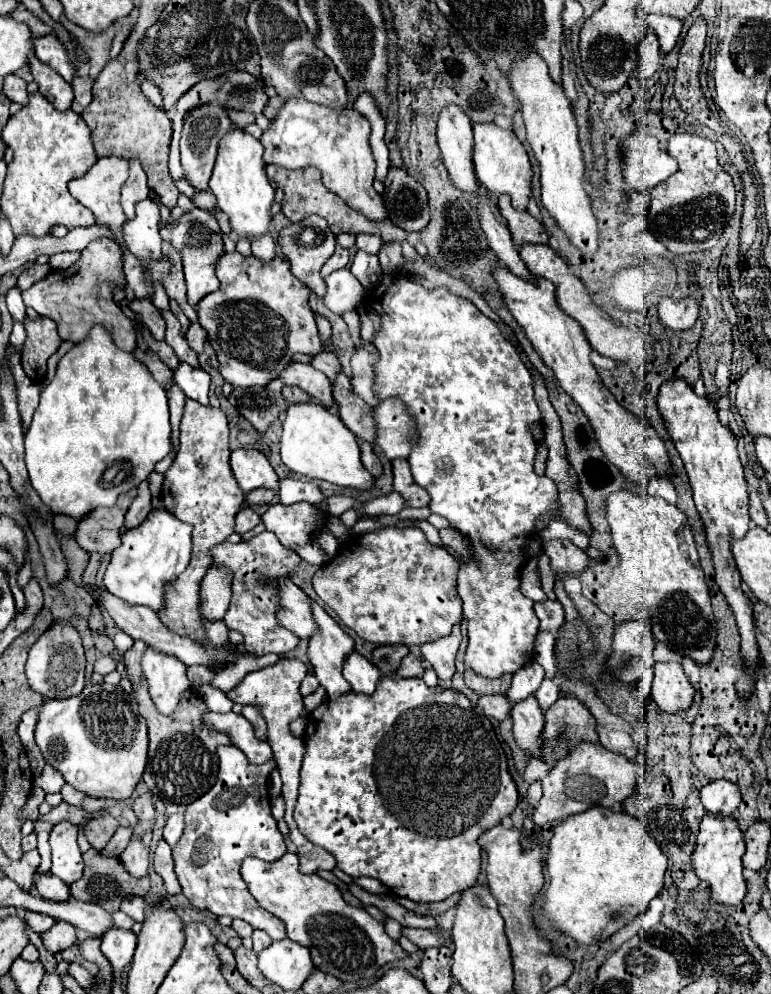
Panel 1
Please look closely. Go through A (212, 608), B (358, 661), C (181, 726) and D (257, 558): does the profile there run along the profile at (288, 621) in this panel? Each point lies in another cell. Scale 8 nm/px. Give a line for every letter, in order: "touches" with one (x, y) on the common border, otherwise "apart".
A: apart
B: apart
C: apart
D: touches (279, 608)

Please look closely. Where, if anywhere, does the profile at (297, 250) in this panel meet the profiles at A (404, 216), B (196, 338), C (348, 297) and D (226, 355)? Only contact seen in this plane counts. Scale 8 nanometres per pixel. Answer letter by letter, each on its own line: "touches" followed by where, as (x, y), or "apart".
A: apart
B: apart
C: touches (325, 288)
D: touches (293, 274)

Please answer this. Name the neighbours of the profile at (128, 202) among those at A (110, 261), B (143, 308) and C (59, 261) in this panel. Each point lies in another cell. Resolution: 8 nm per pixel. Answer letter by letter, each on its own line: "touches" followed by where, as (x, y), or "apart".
A: apart
B: apart
C: apart

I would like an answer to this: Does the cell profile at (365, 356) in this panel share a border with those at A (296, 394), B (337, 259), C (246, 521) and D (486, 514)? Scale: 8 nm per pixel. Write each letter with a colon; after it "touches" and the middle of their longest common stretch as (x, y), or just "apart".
A: apart
B: apart
C: apart
D: touches (372, 372)

